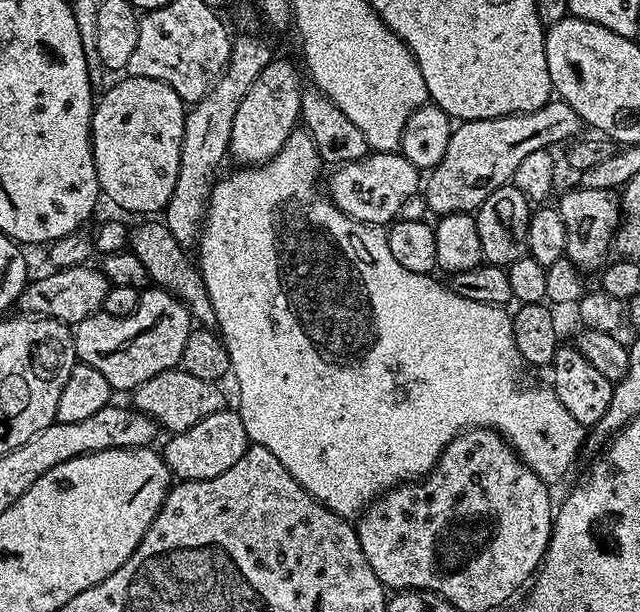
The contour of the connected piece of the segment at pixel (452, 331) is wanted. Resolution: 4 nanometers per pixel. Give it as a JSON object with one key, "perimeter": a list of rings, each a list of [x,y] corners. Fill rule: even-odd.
{"perimeter":[[[295,129],[288,137],[288,141],[284,141],[284,145],[267,161],[257,165],[246,165],[241,169],[234,169],[227,179],[219,178],[215,182],[214,187],[210,191],[210,205],[206,208],[206,222],[202,224],[202,234],[198,236],[196,244],[196,262],[198,270],[202,272],[204,277],[204,285],[208,289],[208,297],[212,297],[212,309],[216,309],[216,321],[218,322],[217,330],[222,337],[222,343],[228,349],[230,354],[230,370],[232,379],[238,382],[238,404],[236,410],[238,416],[244,421],[244,429],[248,433],[251,444],[261,445],[268,449],[268,453],[272,453],[272,457],[276,457],[276,461],[280,461],[280,465],[284,465],[284,469],[288,469],[288,473],[292,473],[295,481],[305,489],[313,499],[317,499],[328,510],[343,517],[357,517],[378,498],[384,491],[389,491],[391,487],[407,481],[417,480],[419,477],[426,475],[438,463],[439,457],[450,442],[453,441],[463,431],[472,427],[485,426],[495,430],[511,447],[518,453],[518,458],[527,463],[538,475],[546,482],[547,485],[553,484],[553,479],[558,479],[570,467],[570,455],[574,455],[581,449],[582,443],[584,447],[584,428],[580,425],[580,421],[576,421],[576,417],[572,417],[568,413],[568,409],[564,409],[560,405],[560,397],[556,397],[556,393],[549,386],[534,387],[531,391],[506,391],[506,387],[502,383],[494,383],[491,387],[486,387],[482,391],[482,363],[522,363],[520,353],[512,345],[514,342],[514,321],[511,312],[506,307],[497,307],[496,305],[480,305],[480,301],[468,301],[468,297],[460,297],[456,293],[450,291],[449,286],[445,282],[437,283],[433,274],[421,275],[420,273],[412,273],[412,269],[404,269],[404,265],[400,265],[400,261],[396,261],[396,257],[392,257],[392,249],[388,249],[388,237],[386,231],[381,226],[372,223],[362,223],[359,219],[351,219],[349,215],[343,213],[335,203],[332,202],[325,194],[322,195],[317,191],[318,178],[322,175],[324,164],[322,158],[318,156],[317,149],[314,148],[313,141],[310,140],[309,133],[304,129]]]}

